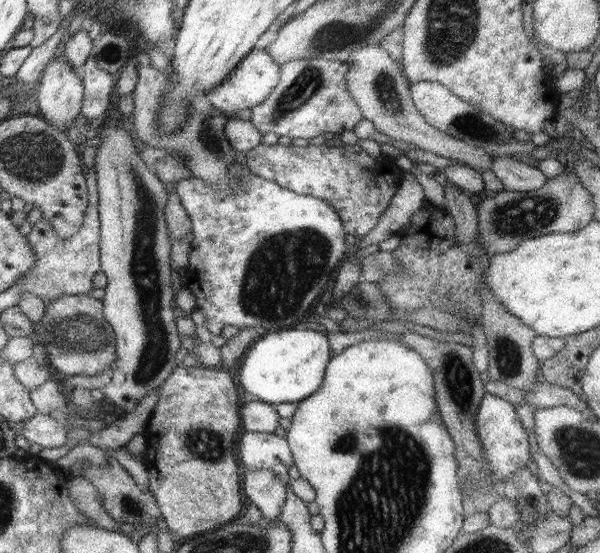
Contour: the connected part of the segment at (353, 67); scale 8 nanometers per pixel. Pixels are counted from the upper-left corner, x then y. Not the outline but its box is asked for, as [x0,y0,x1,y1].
[344,44,493,171]

